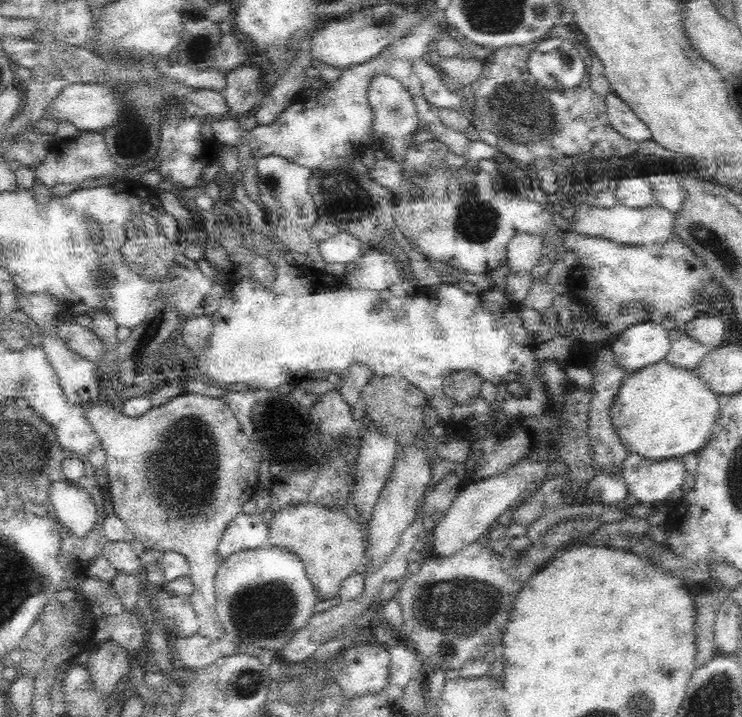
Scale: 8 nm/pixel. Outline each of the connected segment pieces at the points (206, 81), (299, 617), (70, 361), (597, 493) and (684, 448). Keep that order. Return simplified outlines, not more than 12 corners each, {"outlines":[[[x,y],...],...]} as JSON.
{"outlines":[[[168,59],[156,65],[170,79],[194,88],[222,92],[226,70],[182,70]],[[275,546],[216,571],[215,609],[238,646],[280,651],[318,603]],[[55,333],[44,353],[68,401],[99,402],[97,364],[72,352]],[[597,472],[587,498],[608,505],[624,503],[629,493],[621,474]],[[697,370],[627,372],[610,405],[630,453],[696,454],[718,418]]]}

